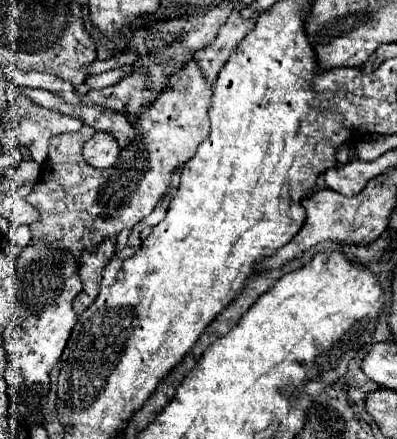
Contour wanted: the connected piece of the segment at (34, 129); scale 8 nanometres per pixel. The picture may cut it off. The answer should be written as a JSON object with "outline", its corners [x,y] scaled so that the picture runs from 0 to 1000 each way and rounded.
{"outline":[[[50,223],[45,241],[55,246],[50,278],[40,282],[40,305],[55,333],[65,333],[86,369],[106,374],[121,355],[121,319],[141,305],[196,301],[207,278],[186,264],[161,264],[151,255],[121,255],[96,246],[86,232]]]}

